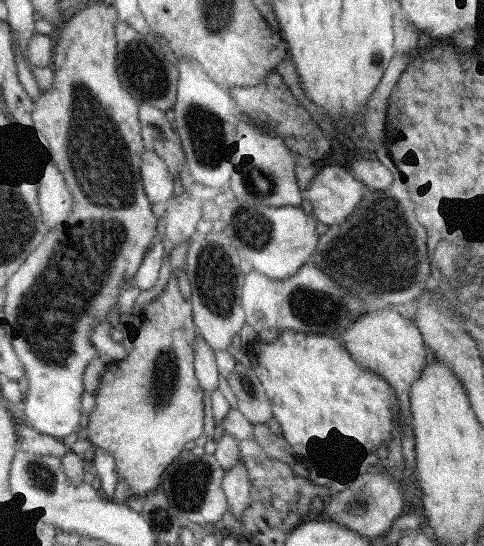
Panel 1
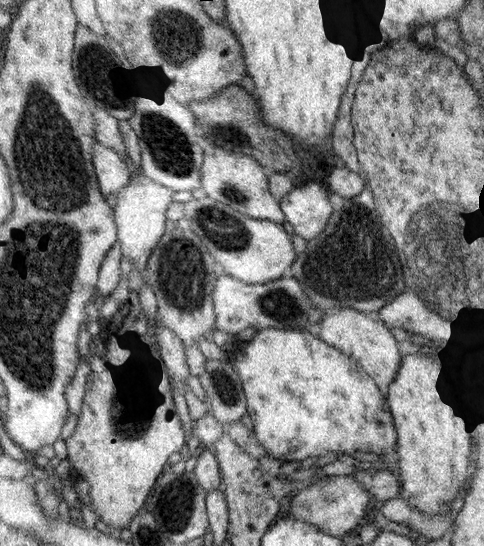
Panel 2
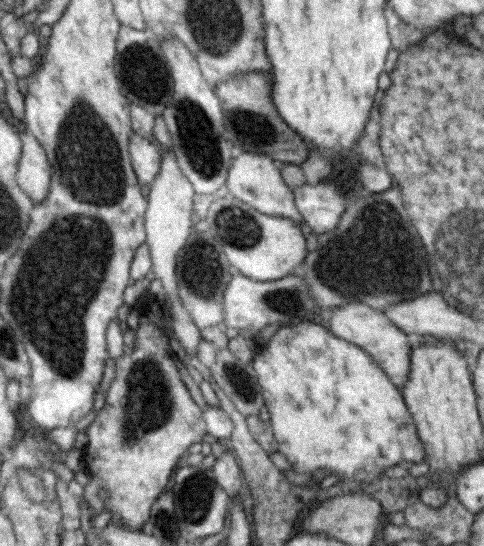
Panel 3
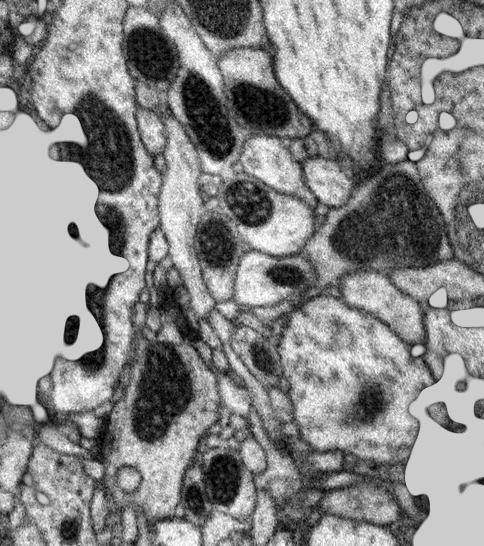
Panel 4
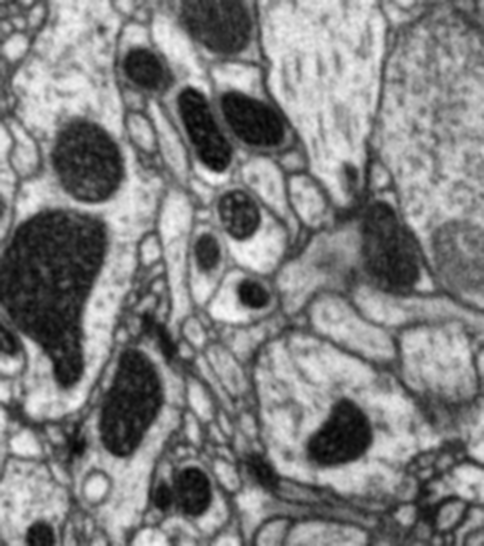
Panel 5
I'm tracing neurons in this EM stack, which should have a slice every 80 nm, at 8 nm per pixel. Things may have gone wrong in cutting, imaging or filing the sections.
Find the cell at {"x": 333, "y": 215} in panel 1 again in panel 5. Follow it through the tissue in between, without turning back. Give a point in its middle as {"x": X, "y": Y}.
{"x": 308, "y": 202}

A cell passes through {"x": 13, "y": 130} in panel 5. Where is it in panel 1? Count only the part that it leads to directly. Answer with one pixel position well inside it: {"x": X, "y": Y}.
{"x": 54, "y": 200}

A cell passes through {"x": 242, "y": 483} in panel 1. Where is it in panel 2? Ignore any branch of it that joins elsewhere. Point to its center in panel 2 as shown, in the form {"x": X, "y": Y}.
{"x": 216, "y": 503}

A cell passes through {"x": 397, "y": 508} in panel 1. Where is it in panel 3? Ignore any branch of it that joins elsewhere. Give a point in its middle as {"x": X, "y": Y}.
{"x": 353, "y": 518}

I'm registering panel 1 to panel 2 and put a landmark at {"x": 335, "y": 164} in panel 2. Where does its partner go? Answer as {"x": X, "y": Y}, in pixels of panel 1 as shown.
{"x": 362, "y": 152}

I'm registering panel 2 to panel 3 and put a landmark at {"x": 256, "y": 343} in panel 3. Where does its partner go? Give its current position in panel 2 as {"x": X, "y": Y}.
{"x": 239, "y": 345}

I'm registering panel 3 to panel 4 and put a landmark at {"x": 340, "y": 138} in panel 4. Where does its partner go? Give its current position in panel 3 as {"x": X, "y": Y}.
{"x": 329, "y": 165}

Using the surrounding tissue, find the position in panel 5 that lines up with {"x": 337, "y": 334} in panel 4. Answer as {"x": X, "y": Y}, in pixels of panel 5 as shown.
{"x": 310, "y": 366}

